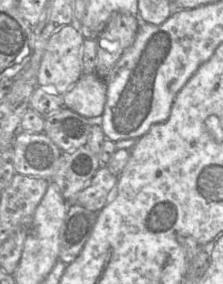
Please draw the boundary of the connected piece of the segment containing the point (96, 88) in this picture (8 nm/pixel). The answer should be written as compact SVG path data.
M96 73L82 74L64 95L64 106L88 119L101 119L106 103L107 85Z

